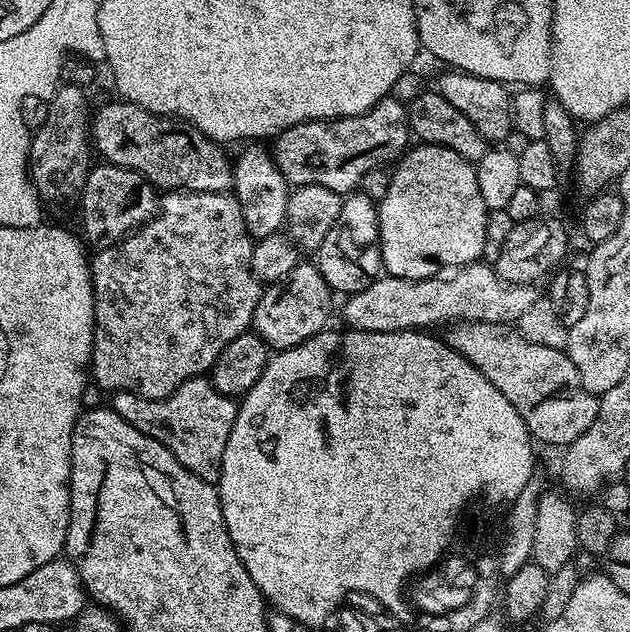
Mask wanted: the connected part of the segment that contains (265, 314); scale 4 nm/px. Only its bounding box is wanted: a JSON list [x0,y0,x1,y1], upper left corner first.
[251,260,331,351]

